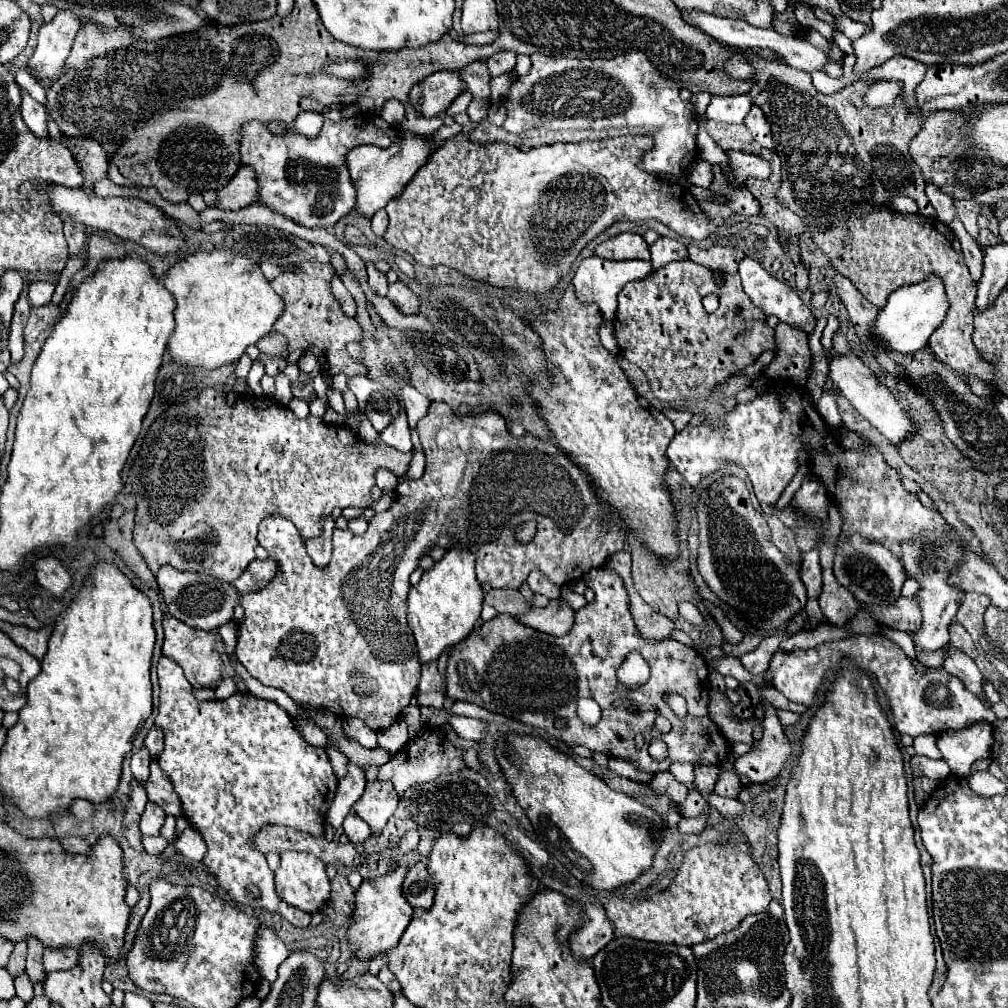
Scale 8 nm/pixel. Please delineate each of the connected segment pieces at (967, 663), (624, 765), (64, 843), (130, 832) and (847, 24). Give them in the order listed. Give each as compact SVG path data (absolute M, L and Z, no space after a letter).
M947 644L945 650L947 650L949 654L947 654L947 658L945 658L943 668L945 668L949 674L961 678L963 684L965 684L973 694L983 696L983 676L981 676L981 672L979 672L977 664L975 664L967 654L963 654L959 648L955 648L953 644Z
M609 758L607 764L609 770L613 770L619 776L624 778L633 778L635 782L649 782L653 778L653 774L647 774L647 772L641 772L633 762L629 760L621 760L621 758Z
M67 836L67 838L61 838L61 848L69 854L83 854L85 850L89 850L89 844L83 840L83 838L77 838L77 836Z
M131 780L129 802L125 804L125 810L123 810L123 836L127 838L127 844L137 852L143 852L141 832L139 832L139 818L141 818L147 802L149 800L147 800L145 786L139 784L137 780Z
M841 16L841 18L837 18L839 20L839 28L841 28L841 32L853 42L853 40L857 40L859 36L863 36L863 34L867 34L867 32L871 32L873 30L873 26L871 24L857 24L857 22L853 22L849 16Z

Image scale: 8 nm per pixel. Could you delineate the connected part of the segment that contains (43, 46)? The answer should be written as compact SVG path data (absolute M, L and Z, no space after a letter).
M59 10L49 24L39 30L39 44L29 58L29 66L39 78L53 80L69 56L73 40L81 28L81 20L71 10Z

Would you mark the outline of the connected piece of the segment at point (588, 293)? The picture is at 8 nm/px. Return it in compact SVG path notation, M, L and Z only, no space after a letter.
M589 256L581 262L581 266L577 268L575 276L573 276L573 286L575 286L575 294L583 300L583 302L595 302L599 304L603 318L605 320L613 320L615 312L617 312L617 294L621 292L621 288L627 282L633 280L643 280L645 276L651 274L651 264L645 260L624 260L611 261L599 256Z

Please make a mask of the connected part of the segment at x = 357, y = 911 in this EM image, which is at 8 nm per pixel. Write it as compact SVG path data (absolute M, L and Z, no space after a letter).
M397 866L389 874L373 880L363 880L359 890L355 892L355 908L351 914L351 924L347 928L347 944L355 958L371 960L373 956L385 954L387 950L395 948L401 934L405 932L413 908L405 902L401 894L401 882L405 878L405 866Z

